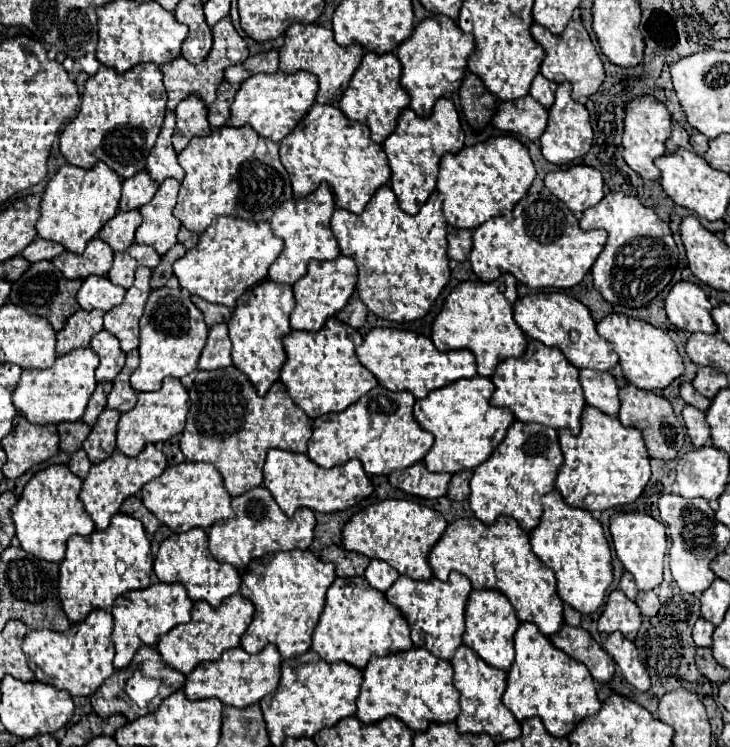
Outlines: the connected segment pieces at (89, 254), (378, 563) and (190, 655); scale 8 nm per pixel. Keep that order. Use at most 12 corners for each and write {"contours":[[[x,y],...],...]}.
{"contours":[[[92,238],[82,254],[64,250],[52,262],[66,278],[108,274],[114,252]],[[372,560],[364,576],[386,592],[400,574],[384,560]],[[242,594],[196,602],[166,632],[162,660],[190,674],[240,646],[254,614]]]}

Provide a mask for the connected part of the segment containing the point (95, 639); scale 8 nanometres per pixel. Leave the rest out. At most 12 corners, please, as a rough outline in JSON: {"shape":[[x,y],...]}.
{"shape":[[114,620],[30,630],[36,680],[90,696],[114,672]]}

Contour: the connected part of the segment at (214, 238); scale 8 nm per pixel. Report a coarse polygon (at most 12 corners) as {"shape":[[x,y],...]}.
{"shape":[[222,216],[176,260],[190,294],[232,308],[282,240]]}

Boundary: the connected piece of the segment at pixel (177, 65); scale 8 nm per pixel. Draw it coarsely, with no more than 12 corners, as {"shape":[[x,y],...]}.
{"shape":[[232,18],[214,28],[200,64],[184,56],[162,64],[168,108],[188,94],[216,98],[228,66],[248,58]]}

